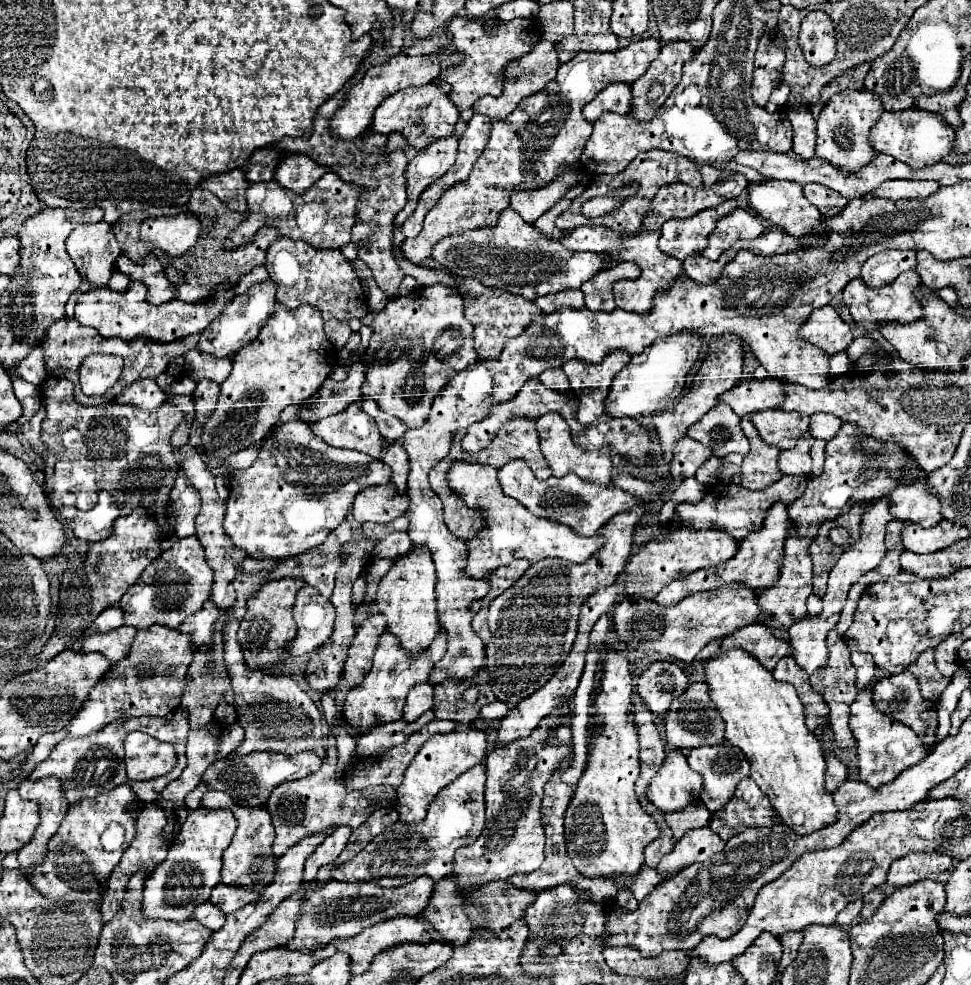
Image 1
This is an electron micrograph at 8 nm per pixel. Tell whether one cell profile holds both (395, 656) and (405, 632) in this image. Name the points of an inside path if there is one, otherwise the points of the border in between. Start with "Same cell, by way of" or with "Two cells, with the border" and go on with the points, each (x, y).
Two cells, with the border (387, 631), (390, 631), (390, 634), (393, 634), (395, 639), (397, 639), (398, 644), (411, 655), (425, 652), (439, 634), (439, 631), (441, 631)

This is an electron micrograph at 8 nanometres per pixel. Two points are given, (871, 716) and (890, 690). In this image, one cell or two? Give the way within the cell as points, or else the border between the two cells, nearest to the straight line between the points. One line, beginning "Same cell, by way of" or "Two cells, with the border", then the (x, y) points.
Two cells, with the border (872, 687), (874, 706), (880, 712), (911, 728), (925, 745), (934, 745)

